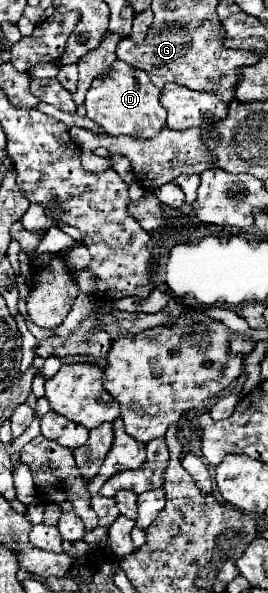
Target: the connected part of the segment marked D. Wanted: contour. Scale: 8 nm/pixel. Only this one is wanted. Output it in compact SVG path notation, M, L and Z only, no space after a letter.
M117 61L107 77L97 77L85 95L87 117L109 135L127 135L135 139L151 139L165 127L167 111L159 101L161 91L149 81L147 73Z

